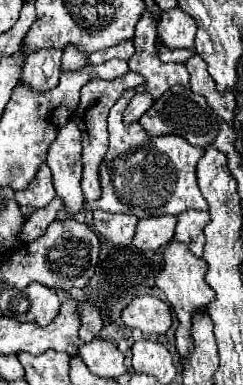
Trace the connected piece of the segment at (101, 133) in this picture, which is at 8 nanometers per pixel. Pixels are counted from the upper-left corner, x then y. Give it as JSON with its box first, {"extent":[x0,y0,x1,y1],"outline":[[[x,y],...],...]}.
{"extent":[72,71,145,202],"outline":[[[129,71],[126,76],[116,78],[116,80],[92,80],[82,88],[82,98],[78,110],[72,114],[72,120],[76,120],[76,126],[82,130],[82,164],[84,164],[84,174],[82,174],[82,190],[86,202],[98,200],[100,198],[100,162],[104,160],[104,154],[108,150],[108,130],[106,130],[106,118],[114,102],[124,94],[124,90],[134,89],[145,82],[139,74]]]}

